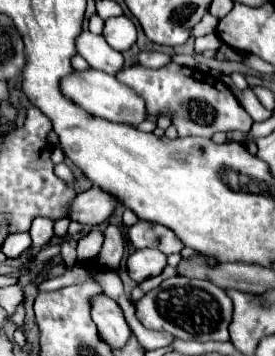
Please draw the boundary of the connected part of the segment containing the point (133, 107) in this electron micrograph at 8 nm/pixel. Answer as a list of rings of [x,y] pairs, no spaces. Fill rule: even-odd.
[[[75,71],[69,77],[65,77],[61,81],[61,91],[75,101],[77,105],[81,105],[85,111],[89,111],[91,115],[103,117],[107,121],[113,123],[127,123],[127,125],[139,125],[141,121],[147,119],[147,109],[145,109],[145,101],[139,93],[135,93],[133,89],[129,89],[127,85],[119,83],[113,75],[107,75],[103,71]]]

